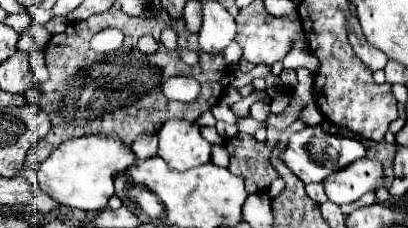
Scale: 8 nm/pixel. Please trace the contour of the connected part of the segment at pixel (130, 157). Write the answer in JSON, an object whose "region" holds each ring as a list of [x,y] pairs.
{"region":[[[86,135],[56,147],[50,153],[50,157],[44,163],[40,163],[36,171],[36,183],[60,205],[82,211],[100,211],[108,205],[108,199],[114,195],[114,175],[134,165],[134,161],[136,155],[132,153],[132,149],[122,145],[118,137]]]}

